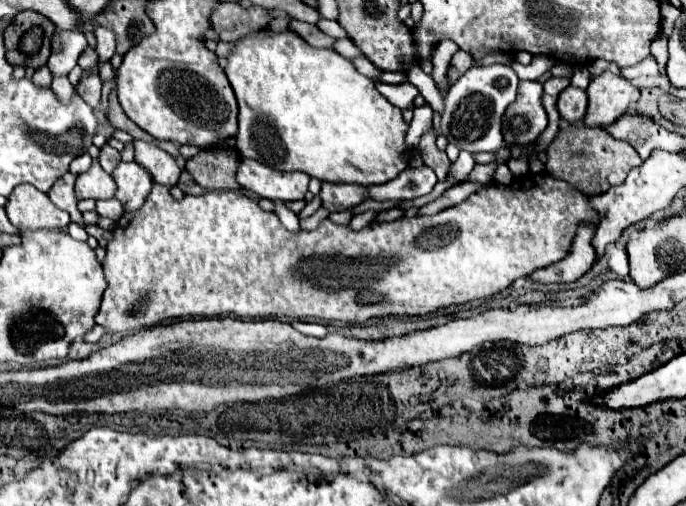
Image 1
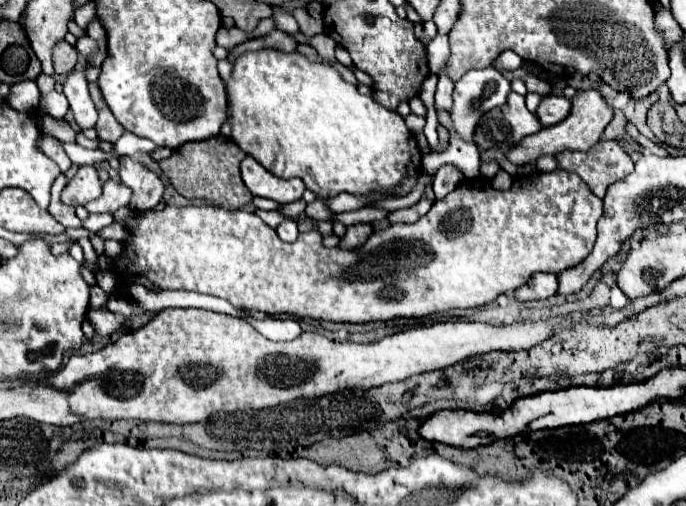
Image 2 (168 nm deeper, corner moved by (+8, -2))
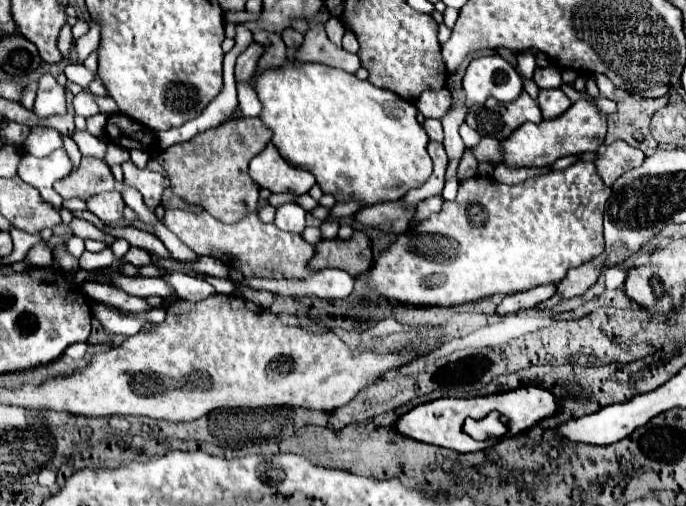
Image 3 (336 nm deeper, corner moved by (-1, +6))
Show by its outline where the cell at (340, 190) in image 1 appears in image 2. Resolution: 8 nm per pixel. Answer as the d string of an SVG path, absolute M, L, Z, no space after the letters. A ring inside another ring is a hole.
M317 198L317 200L311 202L311 204L307 204L305 214L307 214L309 218L313 218L313 220L329 220L329 218L333 216L333 212L327 210L327 206L325 206L325 202L323 202L321 198Z

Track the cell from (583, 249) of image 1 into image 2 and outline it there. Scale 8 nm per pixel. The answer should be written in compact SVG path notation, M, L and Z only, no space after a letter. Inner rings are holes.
M535 274L525 286L521 286L513 292L513 298L517 302L545 300L545 298L551 298L555 292L557 292L557 276L555 274Z

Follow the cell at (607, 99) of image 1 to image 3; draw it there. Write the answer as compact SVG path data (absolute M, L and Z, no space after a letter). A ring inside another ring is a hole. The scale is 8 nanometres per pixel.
M582 98L554 120L542 120L540 124L528 122L512 132L512 136L502 142L502 150L506 154L504 164L512 168L546 167L562 156L598 152L598 148L604 144L606 128L606 116L596 108L594 102Z

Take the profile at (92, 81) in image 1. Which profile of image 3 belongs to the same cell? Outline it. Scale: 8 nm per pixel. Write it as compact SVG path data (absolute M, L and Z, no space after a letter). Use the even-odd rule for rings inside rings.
M84 88L80 94L76 94L74 110L76 110L78 116L84 116L84 118L90 118L90 116L100 112L98 104L96 104L96 96L88 88Z

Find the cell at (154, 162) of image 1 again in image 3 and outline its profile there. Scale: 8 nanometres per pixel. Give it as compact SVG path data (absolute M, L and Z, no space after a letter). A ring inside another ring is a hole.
M132 160L124 162L122 170L124 170L124 182L130 186L136 186L140 190L140 194L144 196L146 206L154 210L162 200L164 176L148 170L148 168L138 168Z

